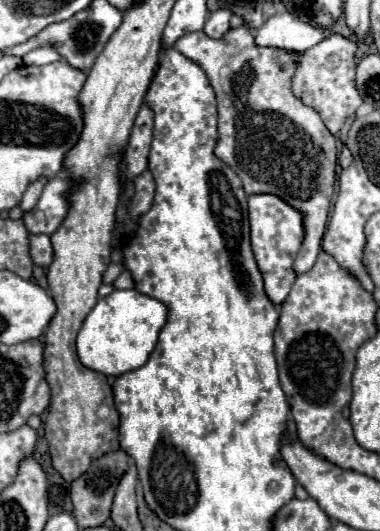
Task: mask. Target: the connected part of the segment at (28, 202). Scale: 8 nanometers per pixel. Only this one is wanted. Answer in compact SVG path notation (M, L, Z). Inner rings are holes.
M40 176L38 180L34 180L34 182L28 186L28 190L24 192L22 202L20 202L20 208L22 208L24 212L28 212L28 210L32 210L32 208L36 206L36 200L40 198L40 192L42 192L42 188L44 188L46 182L48 182L48 180L46 180L44 176Z

